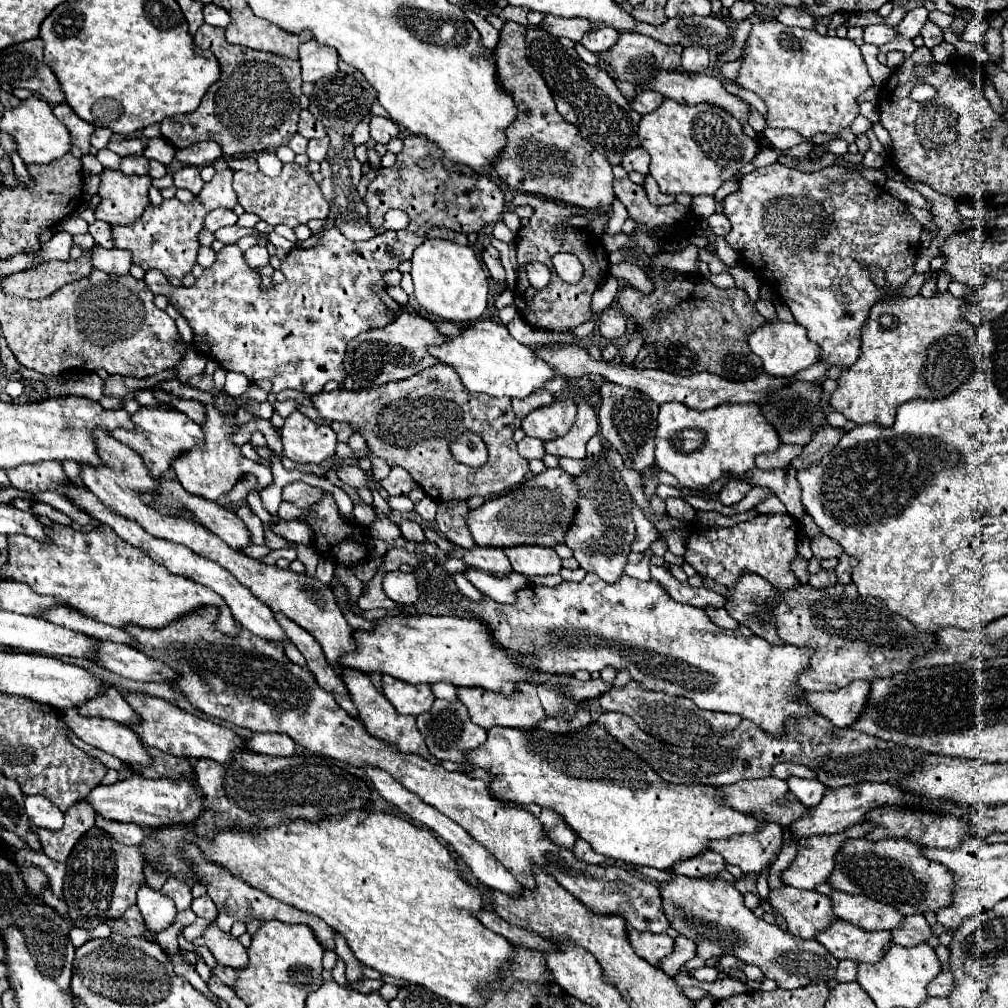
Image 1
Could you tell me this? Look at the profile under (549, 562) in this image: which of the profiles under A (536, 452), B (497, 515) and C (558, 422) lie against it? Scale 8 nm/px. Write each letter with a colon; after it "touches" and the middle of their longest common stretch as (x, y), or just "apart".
A: apart
B: touches (530, 544)
C: apart

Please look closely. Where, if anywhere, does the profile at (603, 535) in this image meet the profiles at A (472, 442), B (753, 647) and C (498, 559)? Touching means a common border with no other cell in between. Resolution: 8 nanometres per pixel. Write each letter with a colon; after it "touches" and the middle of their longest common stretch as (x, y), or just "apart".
A: apart
B: touches (603, 579)
C: apart

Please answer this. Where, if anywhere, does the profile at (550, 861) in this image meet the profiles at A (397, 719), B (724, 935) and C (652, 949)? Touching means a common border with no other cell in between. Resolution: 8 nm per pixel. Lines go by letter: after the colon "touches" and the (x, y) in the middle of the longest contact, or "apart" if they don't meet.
A: touches (391, 743)
B: touches (662, 906)
C: touches (644, 931)

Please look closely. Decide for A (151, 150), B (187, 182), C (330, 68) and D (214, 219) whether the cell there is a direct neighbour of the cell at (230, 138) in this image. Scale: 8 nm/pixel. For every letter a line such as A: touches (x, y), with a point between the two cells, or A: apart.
A: touches (169, 142)
B: apart
C: touches (300, 69)
D: apart

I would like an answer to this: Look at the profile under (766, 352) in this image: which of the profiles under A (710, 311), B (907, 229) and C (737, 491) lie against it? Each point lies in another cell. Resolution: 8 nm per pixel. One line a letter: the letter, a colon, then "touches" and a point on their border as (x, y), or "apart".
A: touches (752, 350)
B: touches (810, 338)
C: apart

